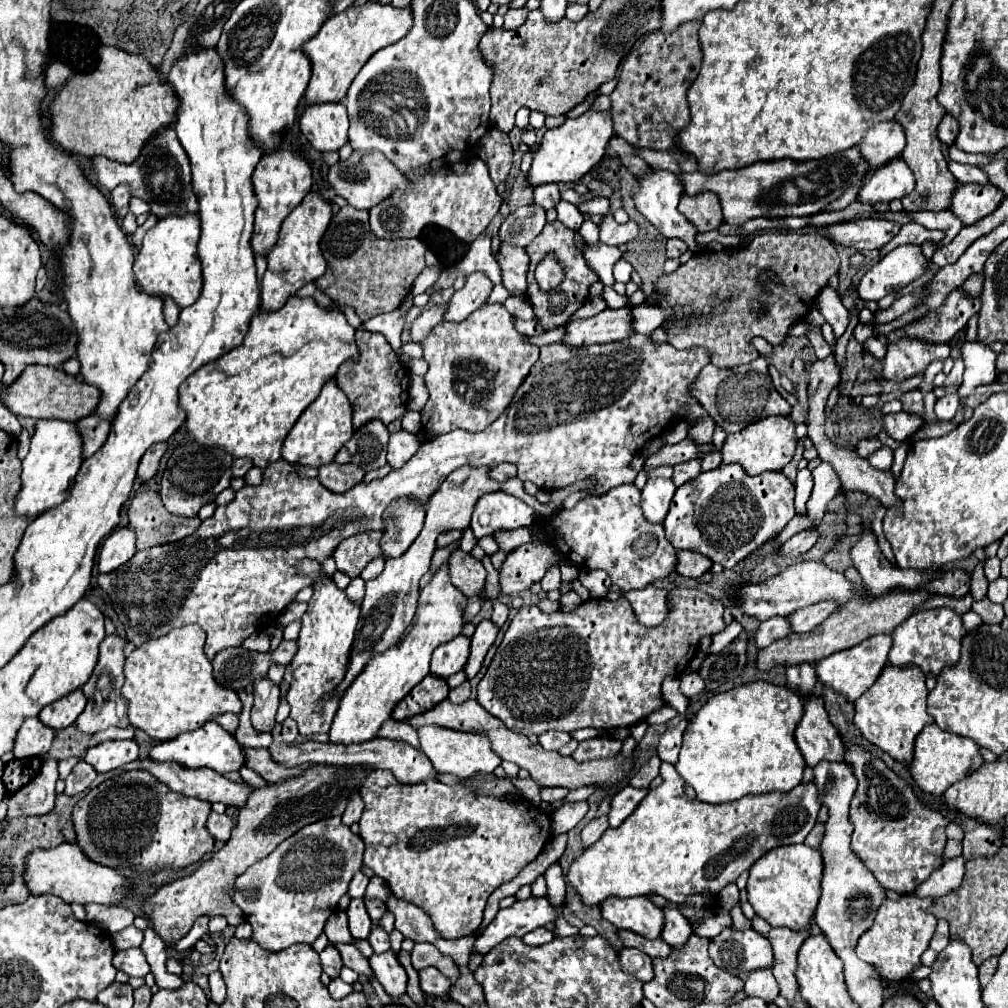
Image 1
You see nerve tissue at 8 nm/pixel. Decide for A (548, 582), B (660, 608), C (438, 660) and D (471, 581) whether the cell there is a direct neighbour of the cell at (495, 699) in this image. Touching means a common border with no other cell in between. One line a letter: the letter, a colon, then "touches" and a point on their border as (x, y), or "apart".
A: apart
B: touches (636, 614)
C: apart
D: apart

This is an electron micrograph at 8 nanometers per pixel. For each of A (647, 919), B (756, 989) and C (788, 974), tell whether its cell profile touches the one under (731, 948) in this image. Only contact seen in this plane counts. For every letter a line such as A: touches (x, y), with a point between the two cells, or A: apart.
A: apart
B: touches (754, 971)
C: touches (772, 951)

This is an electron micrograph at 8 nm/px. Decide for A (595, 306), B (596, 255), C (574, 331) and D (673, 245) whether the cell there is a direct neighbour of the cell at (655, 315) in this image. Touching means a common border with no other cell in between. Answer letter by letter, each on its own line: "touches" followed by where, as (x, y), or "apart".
A: apart
B: apart
C: touches (634, 320)
D: apart

